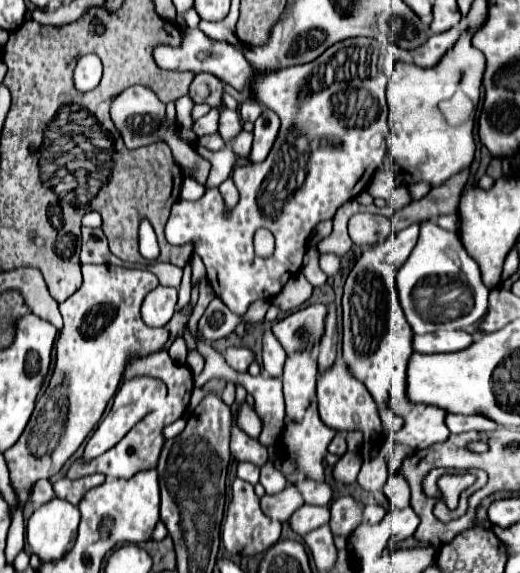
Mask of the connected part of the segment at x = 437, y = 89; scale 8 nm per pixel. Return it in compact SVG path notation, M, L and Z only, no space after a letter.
M469 30L469 34L465 34L465 38L461 38L461 42L457 42L457 46L453 46L453 50L449 50L449 54L445 54L439 64L431 68L421 68L417 64L399 62L389 78L387 122L391 134L395 136L395 144L399 144L395 146L397 150L393 150L393 158L395 164L403 170L405 184L409 184L411 180L415 182L419 178L419 182L427 180L431 186L439 186L473 162L473 120L467 120L459 126L451 126L439 110L439 102L451 98L461 88L465 96L469 96L473 102L479 102L477 98L481 88L481 76L485 70L485 56L471 46L473 32L475 30Z

